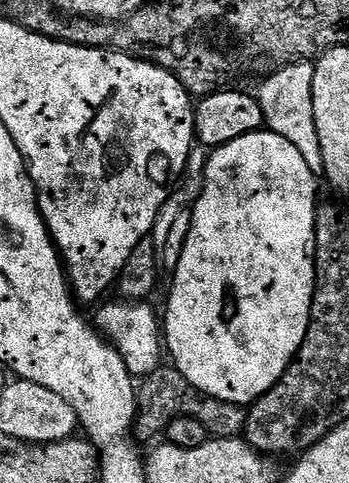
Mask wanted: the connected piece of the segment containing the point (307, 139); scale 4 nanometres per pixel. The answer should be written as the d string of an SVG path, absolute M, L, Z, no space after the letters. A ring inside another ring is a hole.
M291 62L287 66L278 67L257 89L257 97L261 104L261 112L266 129L277 136L285 136L297 152L309 164L315 175L322 175L325 160L321 156L321 140L317 138L317 120L313 120L313 76L315 62Z

